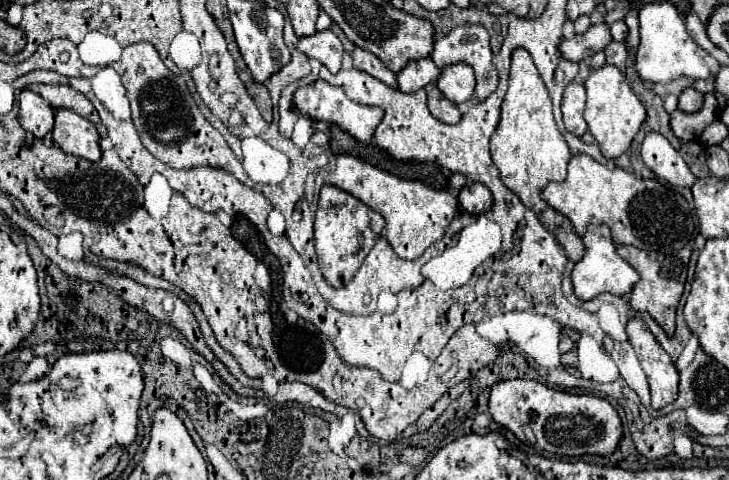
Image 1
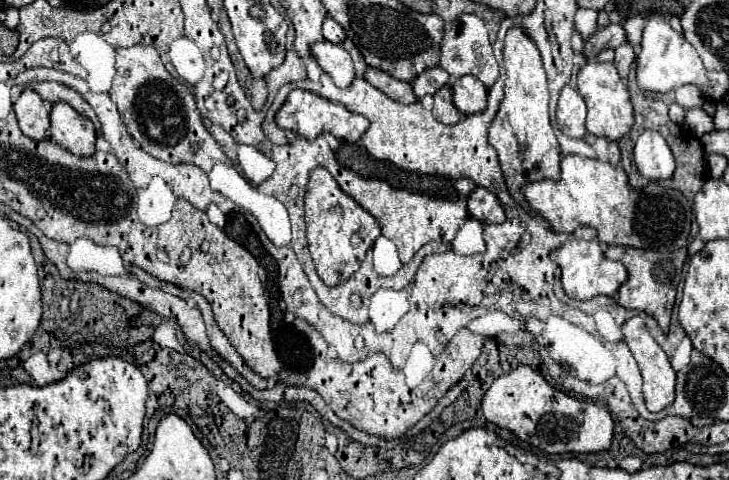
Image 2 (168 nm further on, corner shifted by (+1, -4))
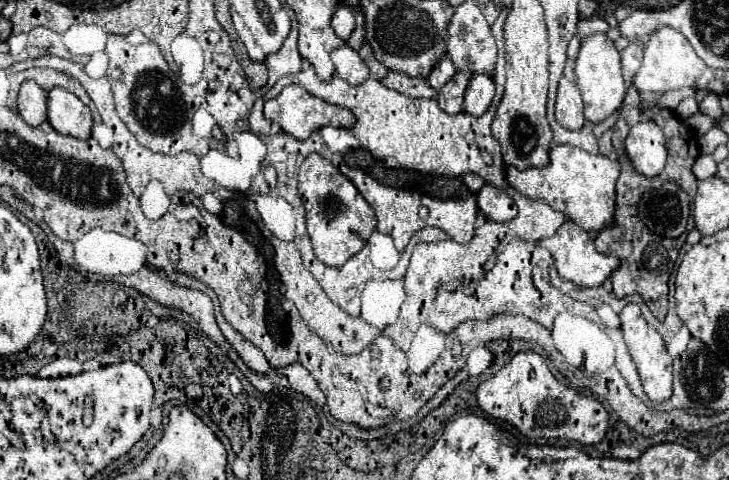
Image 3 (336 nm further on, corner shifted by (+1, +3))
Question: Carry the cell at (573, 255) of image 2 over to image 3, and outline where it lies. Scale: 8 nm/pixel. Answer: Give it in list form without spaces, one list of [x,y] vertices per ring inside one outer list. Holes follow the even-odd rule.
[[[566,220],[552,238],[542,240],[542,246],[548,248],[552,258],[556,260],[560,278],[574,282],[576,286],[584,286],[584,288],[602,286],[610,278],[610,274],[614,270],[618,270],[618,266],[620,266],[620,260],[616,256],[598,252],[594,248],[594,240],[590,238],[590,234],[586,230],[582,230],[580,226],[576,226],[576,222],[572,222],[572,220]]]

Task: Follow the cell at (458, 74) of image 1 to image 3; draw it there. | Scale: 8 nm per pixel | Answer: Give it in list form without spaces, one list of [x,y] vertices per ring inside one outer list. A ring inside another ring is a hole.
[[[472,74],[466,96],[464,110],[472,116],[482,116],[494,98],[494,82],[486,74]]]

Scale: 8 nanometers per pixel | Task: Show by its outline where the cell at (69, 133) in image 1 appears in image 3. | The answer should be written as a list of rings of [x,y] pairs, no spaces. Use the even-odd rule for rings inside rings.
[[[52,88],[48,92],[48,122],[56,132],[78,140],[92,136],[90,108],[64,88]]]

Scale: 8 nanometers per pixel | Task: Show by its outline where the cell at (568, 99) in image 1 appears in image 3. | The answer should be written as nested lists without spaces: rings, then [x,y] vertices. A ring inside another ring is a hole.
[[[562,76],[558,84],[556,120],[560,126],[568,130],[580,130],[584,126],[584,108],[582,108],[580,90],[566,76]]]

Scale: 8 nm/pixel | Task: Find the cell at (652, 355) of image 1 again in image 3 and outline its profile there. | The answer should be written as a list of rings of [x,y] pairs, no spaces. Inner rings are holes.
[[[628,304],[622,312],[620,312],[620,320],[622,320],[622,332],[624,332],[624,340],[628,344],[628,350],[636,362],[642,386],[648,394],[648,398],[652,402],[664,402],[672,396],[672,358],[666,352],[666,346],[660,338],[660,334],[642,318],[640,308],[636,304]]]

